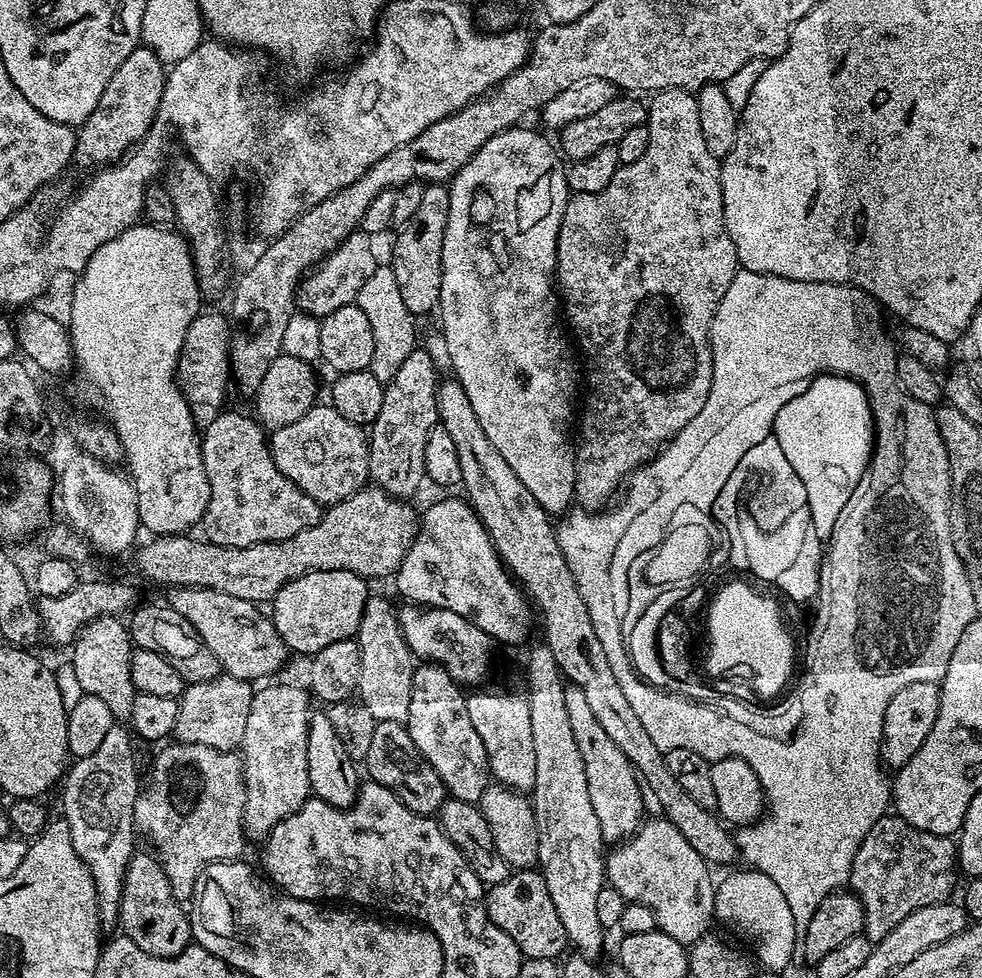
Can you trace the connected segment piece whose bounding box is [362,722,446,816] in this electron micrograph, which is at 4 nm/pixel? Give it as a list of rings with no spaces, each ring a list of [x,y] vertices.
[[[379,722],[374,730],[374,739],[370,742],[370,754],[362,761],[368,767],[367,779],[374,784],[386,786],[414,814],[432,816],[439,813],[442,802],[446,798],[442,778],[438,778],[438,770],[422,758],[418,746],[414,746],[414,738],[410,738],[407,727],[398,722]]]

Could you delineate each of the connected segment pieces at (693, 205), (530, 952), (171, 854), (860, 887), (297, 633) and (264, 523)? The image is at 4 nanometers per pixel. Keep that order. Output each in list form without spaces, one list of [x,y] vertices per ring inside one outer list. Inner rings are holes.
[[[671,88],[665,92],[657,92],[647,105],[650,130],[650,143],[646,146],[646,154],[638,158],[638,162],[623,165],[614,174],[610,186],[598,194],[582,194],[577,192],[569,195],[568,204],[562,214],[562,226],[558,230],[558,246],[556,247],[556,282],[558,296],[562,301],[562,312],[566,317],[567,327],[571,335],[576,335],[575,343],[578,352],[588,359],[588,397],[584,400],[584,417],[579,417],[578,432],[574,440],[576,449],[576,494],[575,503],[588,512],[599,512],[613,503],[612,495],[621,491],[622,485],[631,477],[637,468],[648,463],[683,430],[686,422],[702,410],[706,398],[710,394],[710,382],[714,374],[712,365],[712,343],[708,332],[712,329],[712,316],[718,310],[718,302],[722,302],[722,294],[730,290],[730,282],[734,282],[738,271],[734,242],[730,242],[730,234],[724,225],[724,207],[722,206],[722,182],[720,181],[721,157],[710,154],[706,142],[702,139],[702,125],[699,124],[698,102],[691,91],[682,88]]]
[[[516,870],[506,878],[506,882],[491,885],[484,897],[484,905],[490,922],[514,938],[521,957],[556,960],[565,955],[564,947],[567,949],[570,944],[566,929],[558,918],[557,907],[550,898],[543,874],[538,870]]]
[[[168,742],[161,748],[152,764],[152,781],[147,781],[136,799],[136,830],[153,844],[154,855],[170,878],[174,898],[188,902],[207,864],[245,855],[244,762],[235,751],[222,752],[201,744]]]
[[[901,816],[882,817],[866,834],[858,854],[854,854],[851,891],[862,902],[863,935],[875,942],[886,938],[906,914],[922,906],[942,904],[949,899],[958,877],[958,844],[953,837],[930,834],[910,826]]]
[[[326,570],[311,572],[302,578],[294,578],[278,590],[278,594],[270,601],[272,625],[278,630],[282,642],[288,647],[289,653],[301,652],[304,658],[311,658],[315,652],[330,646],[330,642],[342,642],[355,637],[364,617],[364,607],[370,595],[369,581],[365,577],[347,572],[346,570]]]
[[[223,412],[216,414],[221,416],[214,417],[208,429],[203,429],[200,441],[210,482],[210,502],[202,517],[206,539],[218,546],[241,548],[285,540],[319,522],[322,506],[274,466],[270,440],[259,419],[240,412]]]

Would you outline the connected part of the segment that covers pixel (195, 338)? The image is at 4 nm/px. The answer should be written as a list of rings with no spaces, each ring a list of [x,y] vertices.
[[[201,311],[199,316],[190,322],[188,333],[184,339],[184,348],[180,351],[180,367],[178,379],[180,389],[184,391],[188,403],[193,406],[205,404],[208,408],[219,409],[229,390],[233,387],[231,354],[233,329],[227,315],[219,316],[216,312]]]

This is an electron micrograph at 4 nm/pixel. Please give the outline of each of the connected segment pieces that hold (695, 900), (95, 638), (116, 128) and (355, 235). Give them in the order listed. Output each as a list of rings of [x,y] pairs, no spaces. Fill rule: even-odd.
[[[663,818],[651,820],[645,819],[637,828],[636,833],[623,841],[622,846],[616,846],[606,856],[606,880],[618,894],[629,904],[641,904],[648,906],[654,912],[656,926],[659,931],[670,934],[674,942],[691,946],[697,944],[706,935],[709,935],[711,924],[714,924],[716,911],[714,910],[714,898],[716,897],[716,884],[708,871],[710,865],[707,860],[678,834],[678,826]]]
[[[100,616],[80,629],[70,652],[71,666],[76,672],[85,695],[101,698],[109,706],[113,719],[120,724],[131,721],[136,687],[130,676],[130,662],[134,645],[127,625],[115,616]]]
[[[138,46],[114,70],[114,78],[106,82],[106,90],[102,90],[102,98],[98,98],[98,106],[94,106],[94,114],[79,125],[76,133],[75,163],[88,170],[96,170],[101,166],[111,166],[123,160],[147,136],[152,124],[156,121],[156,111],[160,109],[166,66],[147,46]]]
[[[363,230],[352,232],[332,253],[312,268],[299,283],[296,293],[299,311],[323,318],[326,314],[334,314],[338,306],[354,304],[358,290],[362,290],[362,282],[366,282],[366,278],[370,278],[370,274],[374,274],[378,267],[372,240],[373,237]]]

